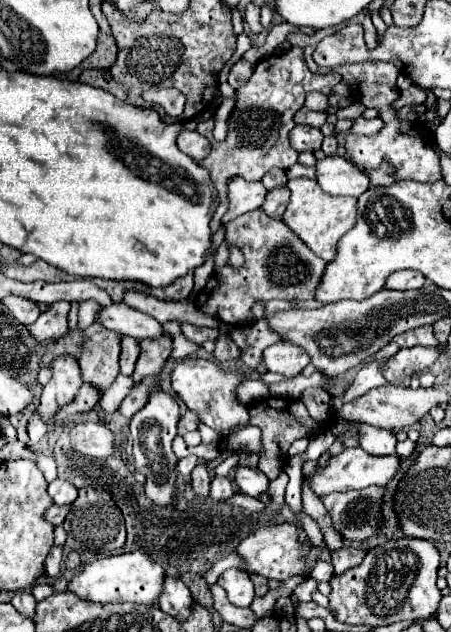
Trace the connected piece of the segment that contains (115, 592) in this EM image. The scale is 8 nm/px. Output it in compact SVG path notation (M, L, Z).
M131 551L123 555L113 555L89 563L81 573L69 583L69 591L77 593L81 599L95 603L137 603L137 605L157 605L165 583L165 569L151 561L143 551Z

